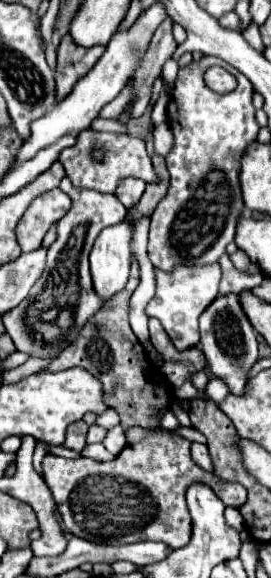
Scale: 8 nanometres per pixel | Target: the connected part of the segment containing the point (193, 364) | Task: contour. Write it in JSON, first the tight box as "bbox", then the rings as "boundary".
{"bbox":[149,318,205,388],"boundary":[[[149,318],[149,332],[155,350],[163,356],[161,372],[173,388],[181,388],[191,374],[205,370],[205,354],[201,354],[197,346],[191,350],[175,350],[175,346],[171,346],[171,338],[167,338],[167,332],[159,322],[155,322],[155,318]]]}

